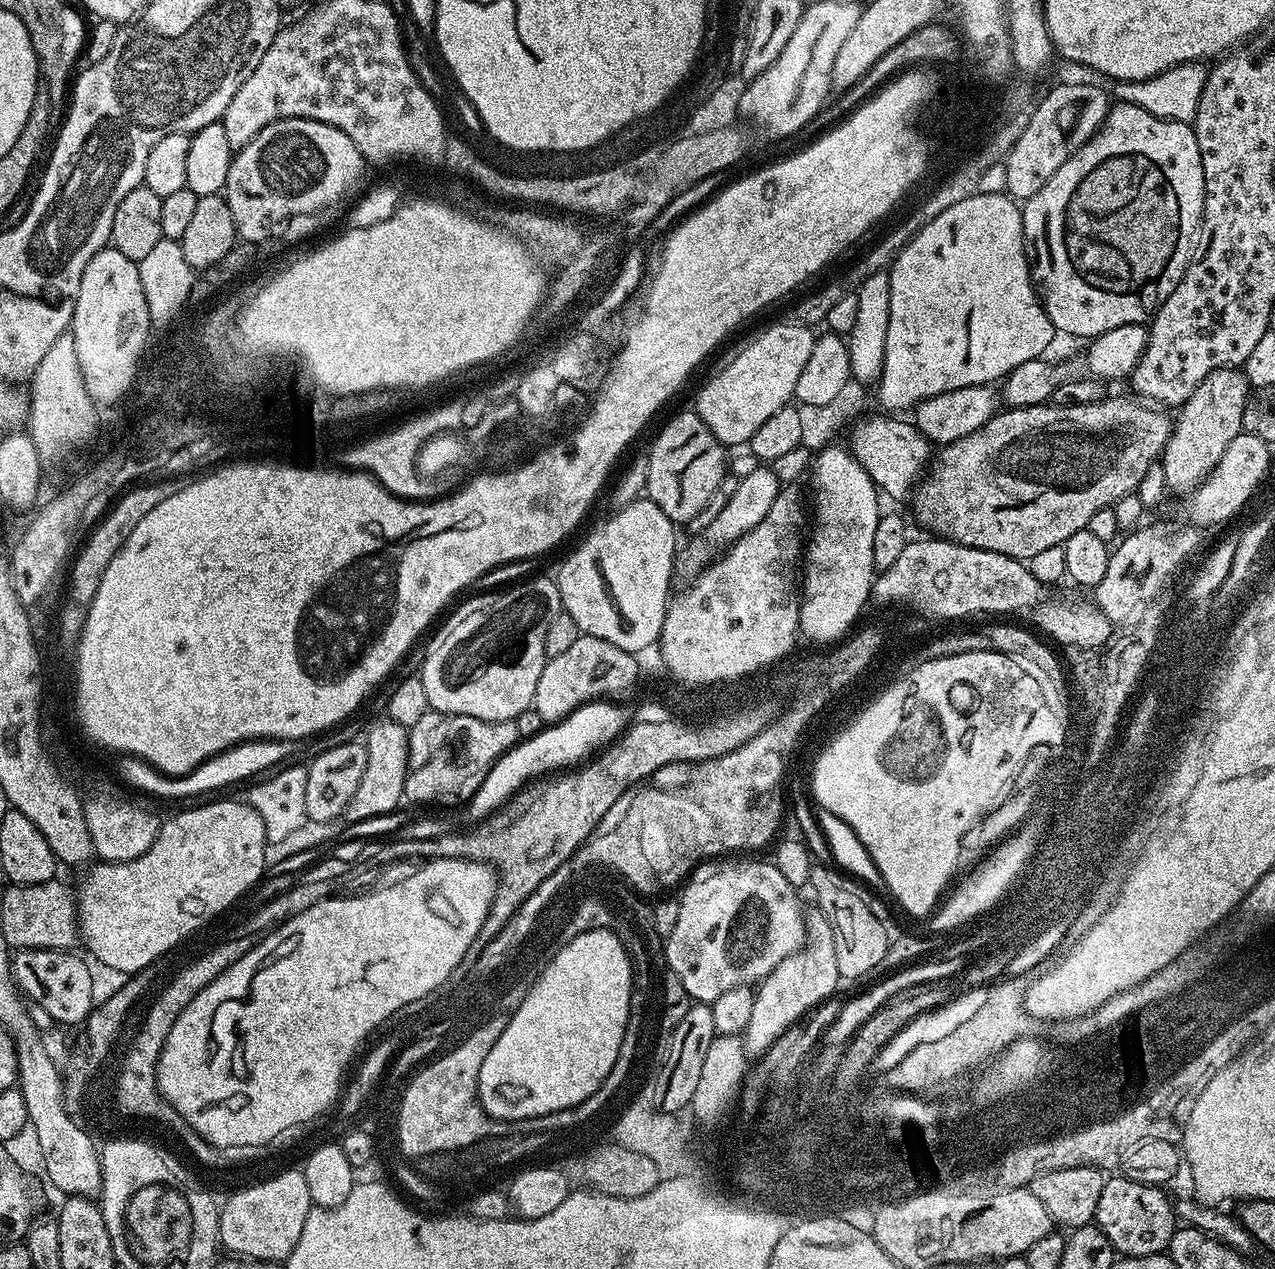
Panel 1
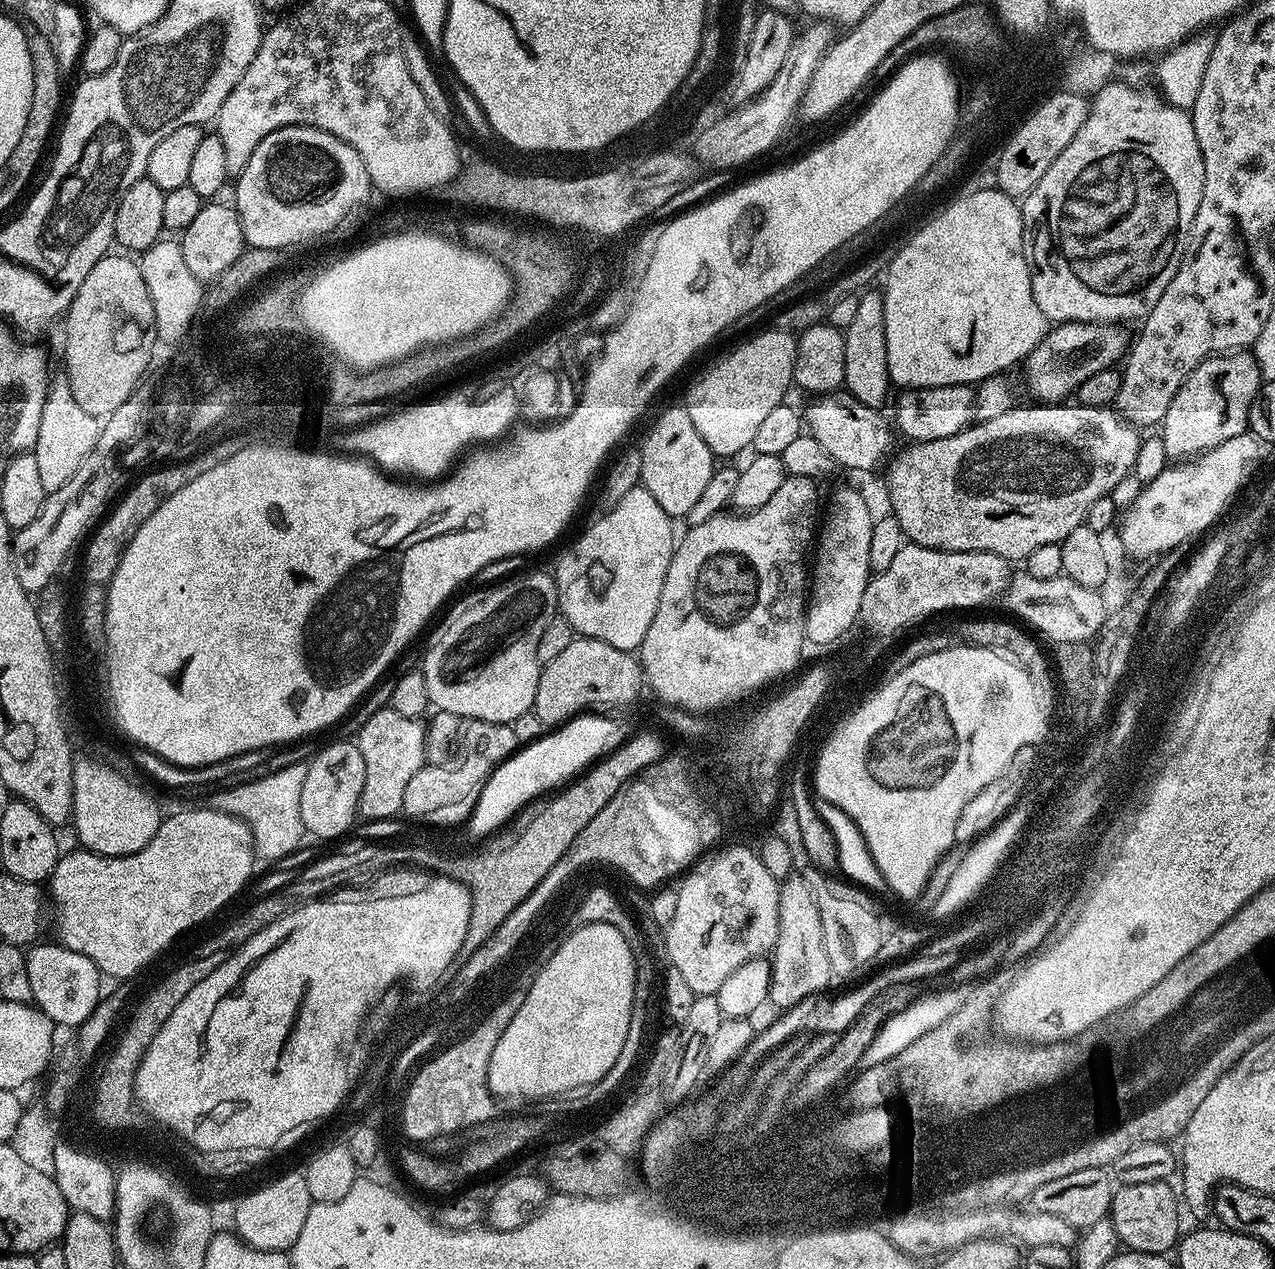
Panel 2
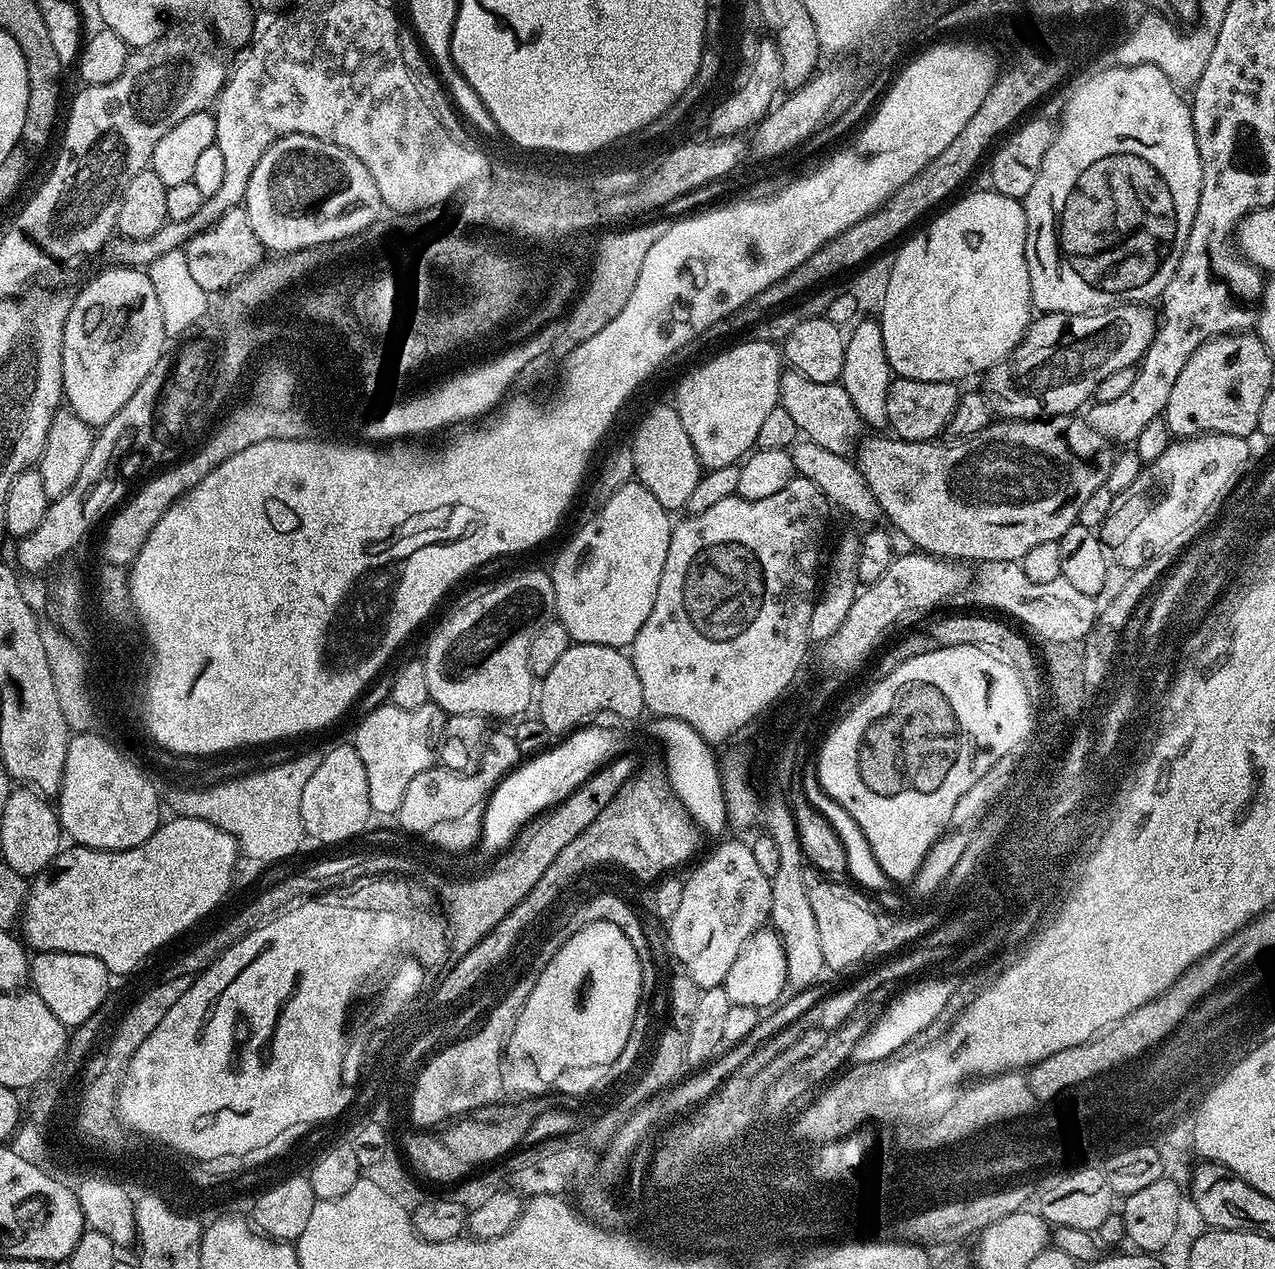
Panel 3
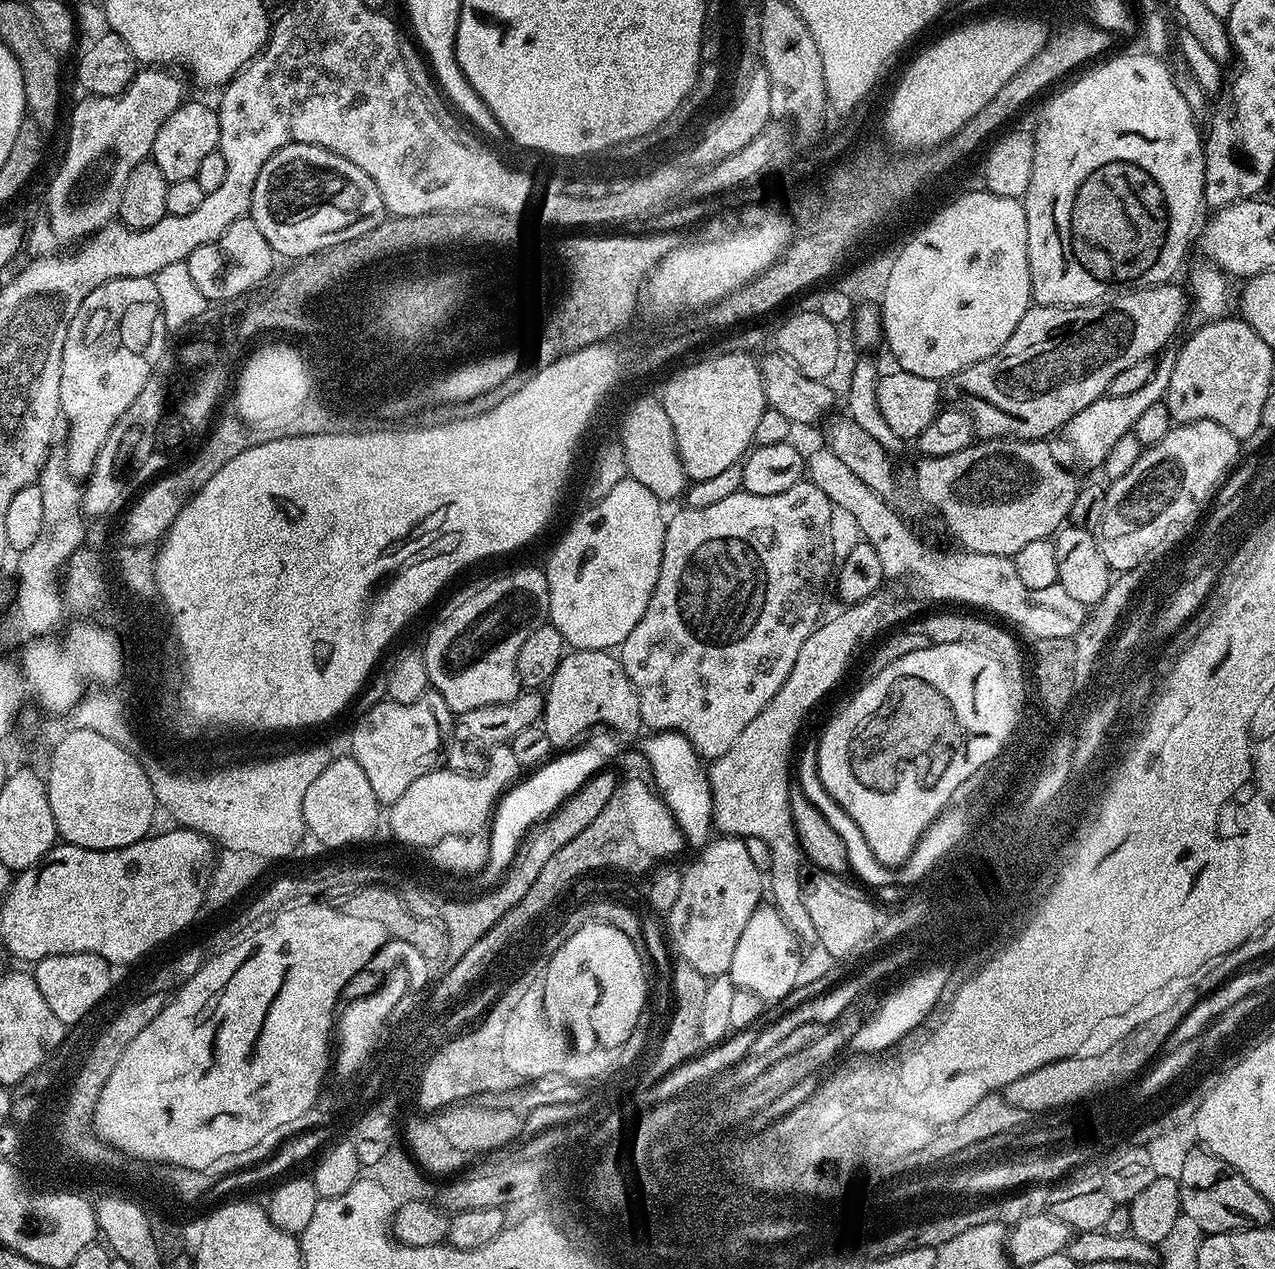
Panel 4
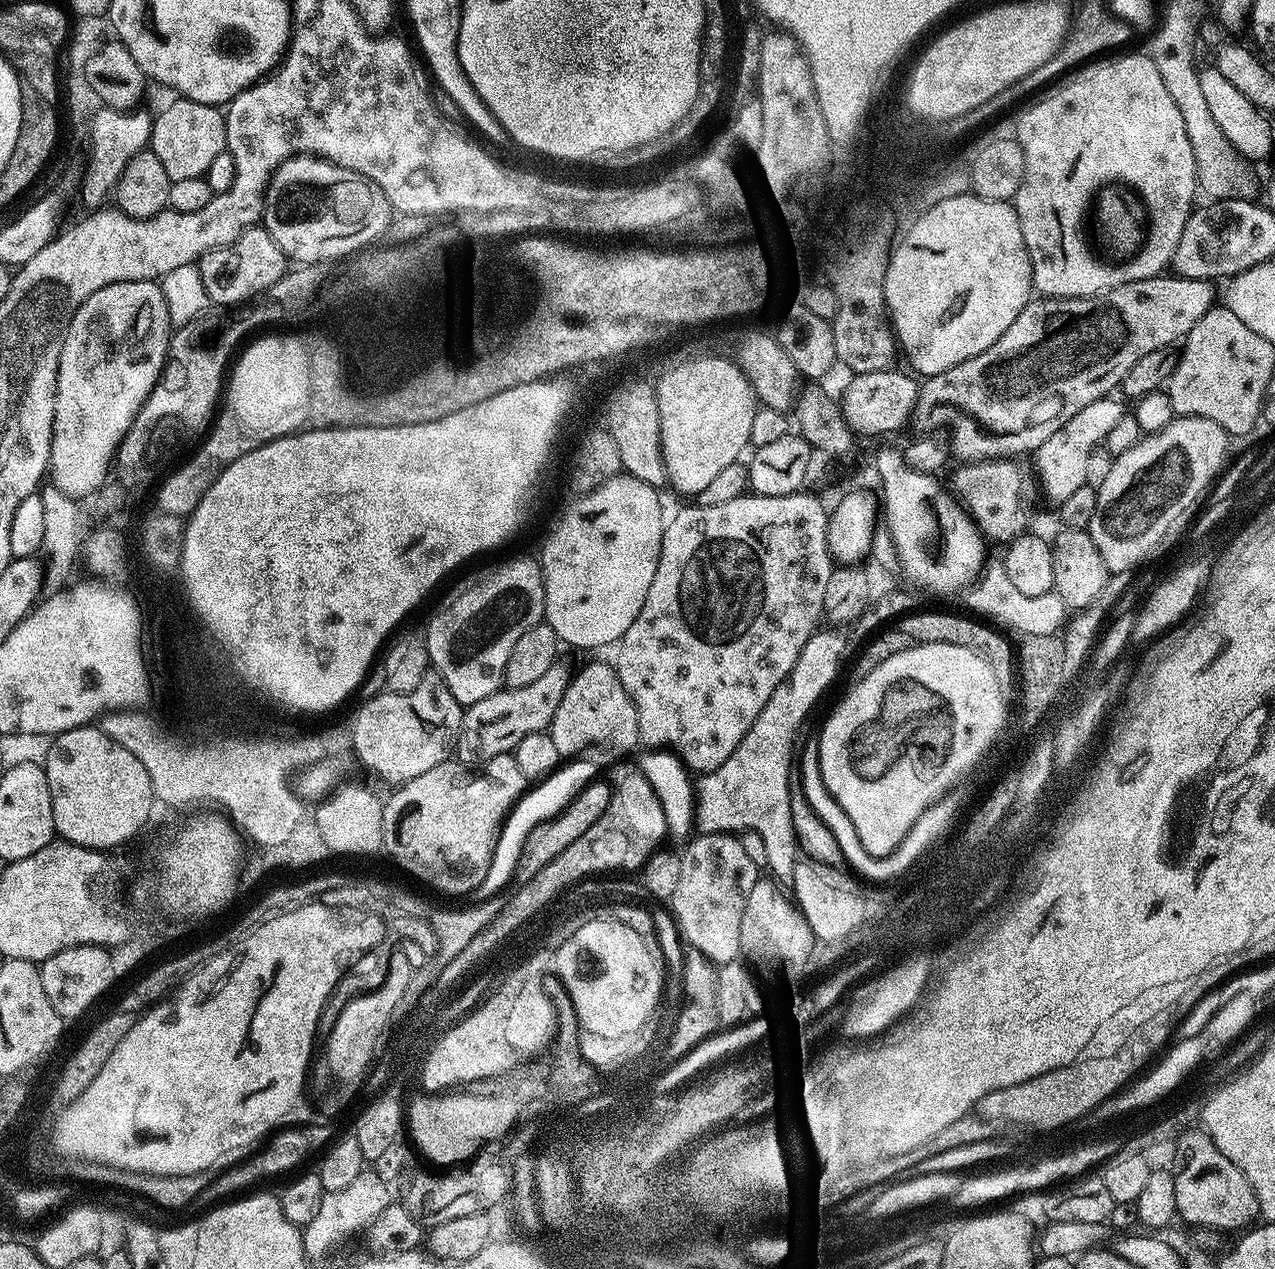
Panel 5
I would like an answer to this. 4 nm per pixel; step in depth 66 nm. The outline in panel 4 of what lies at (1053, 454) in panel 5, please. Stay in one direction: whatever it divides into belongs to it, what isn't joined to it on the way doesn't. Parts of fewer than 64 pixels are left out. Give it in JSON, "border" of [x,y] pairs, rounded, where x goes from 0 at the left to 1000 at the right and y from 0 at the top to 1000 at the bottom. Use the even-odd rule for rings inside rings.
{"border":[[[919,284],[909,284],[904,292],[904,296],[894,307],[889,310],[874,313],[867,310],[862,315],[856,317],[850,323],[846,323],[845,326],[839,329],[824,348],[825,357],[828,359],[831,366],[835,366],[838,370],[846,370],[848,373],[853,372],[856,369],[862,370],[866,362],[871,358],[874,348],[880,345],[880,342],[890,338],[893,329],[896,324],[902,320],[911,318],[916,311],[918,304],[918,295],[919,294]],[[848,369],[848,370],[847,370]]]}

